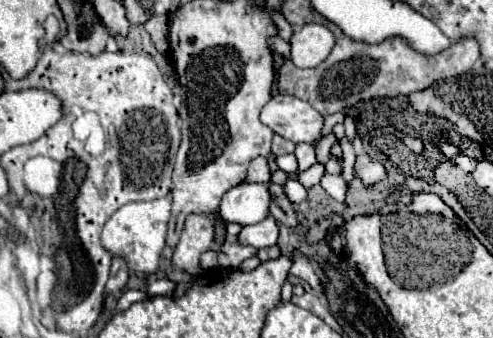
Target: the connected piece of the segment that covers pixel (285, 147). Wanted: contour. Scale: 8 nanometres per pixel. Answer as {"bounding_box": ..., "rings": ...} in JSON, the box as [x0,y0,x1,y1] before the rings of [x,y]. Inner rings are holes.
{"bounding_box":[272,135,294,155],"rings":[[[276,135],[276,137],[274,137],[274,141],[272,141],[272,153],[274,153],[274,155],[286,155],[286,153],[294,153],[294,143],[292,143],[292,141],[282,139],[280,135]]]}

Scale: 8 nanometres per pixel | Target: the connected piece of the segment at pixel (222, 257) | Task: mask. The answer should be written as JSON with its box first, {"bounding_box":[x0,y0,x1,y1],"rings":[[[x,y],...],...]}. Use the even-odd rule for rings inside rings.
{"bounding_box":[218,237,256,267],"rings":[[[228,237],[226,243],[220,247],[218,263],[220,263],[220,267],[238,267],[244,259],[252,257],[254,253],[256,253],[254,247],[242,247],[242,245],[238,245],[236,237]]]}

